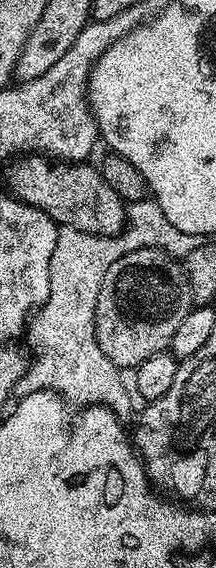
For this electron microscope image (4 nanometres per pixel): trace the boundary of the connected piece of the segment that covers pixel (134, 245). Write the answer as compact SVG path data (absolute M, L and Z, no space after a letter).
M152 199L135 201L128 206L127 227L116 237L100 237L68 227L58 228L49 272L51 291L45 304L32 316L27 329L27 337L33 340L37 348L37 357L35 353L16 392L24 395L48 389L72 406L102 404L117 417L127 419L133 400L130 386L126 378L125 381L121 378L124 377L122 370L111 363L107 355L103 355L95 335L95 311L103 279L109 273L109 268L131 251L161 249L172 257L183 259L195 251L198 243L199 239L195 235L179 231L179 227L167 223L167 215L163 215L161 208Z

